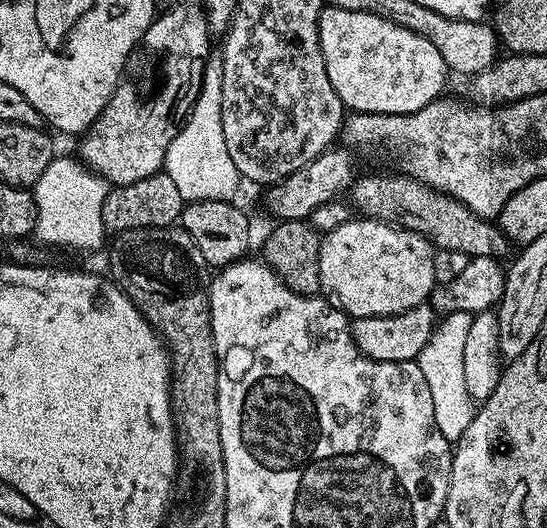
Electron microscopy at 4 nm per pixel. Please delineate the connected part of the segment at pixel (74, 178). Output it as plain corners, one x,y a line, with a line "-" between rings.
54,157
37,182
32,184
31,194
37,208
35,235
53,247
89,251
99,246
101,238
107,235
103,221
107,183
100,175
86,170
76,158
73,159

